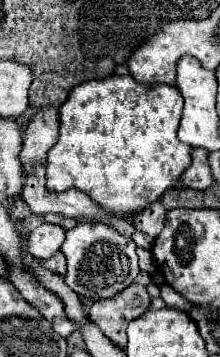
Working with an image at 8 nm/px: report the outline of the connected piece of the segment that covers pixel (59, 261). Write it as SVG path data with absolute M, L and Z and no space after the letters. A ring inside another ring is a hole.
M59 251L59 253L55 253L51 259L41 259L39 261L47 271L51 271L51 273L57 273L57 275L63 275L65 271L67 271L67 261L65 261L65 255Z

